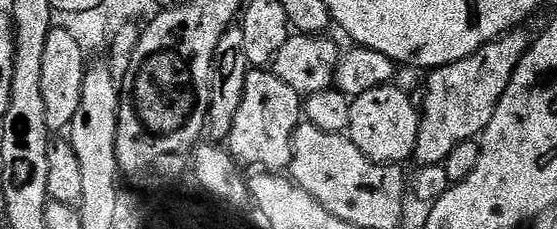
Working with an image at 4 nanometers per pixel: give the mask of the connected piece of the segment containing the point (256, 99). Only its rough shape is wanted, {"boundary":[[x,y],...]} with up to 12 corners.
{"boundary":[[252,70],[226,147],[245,169],[292,162],[302,97]]}

